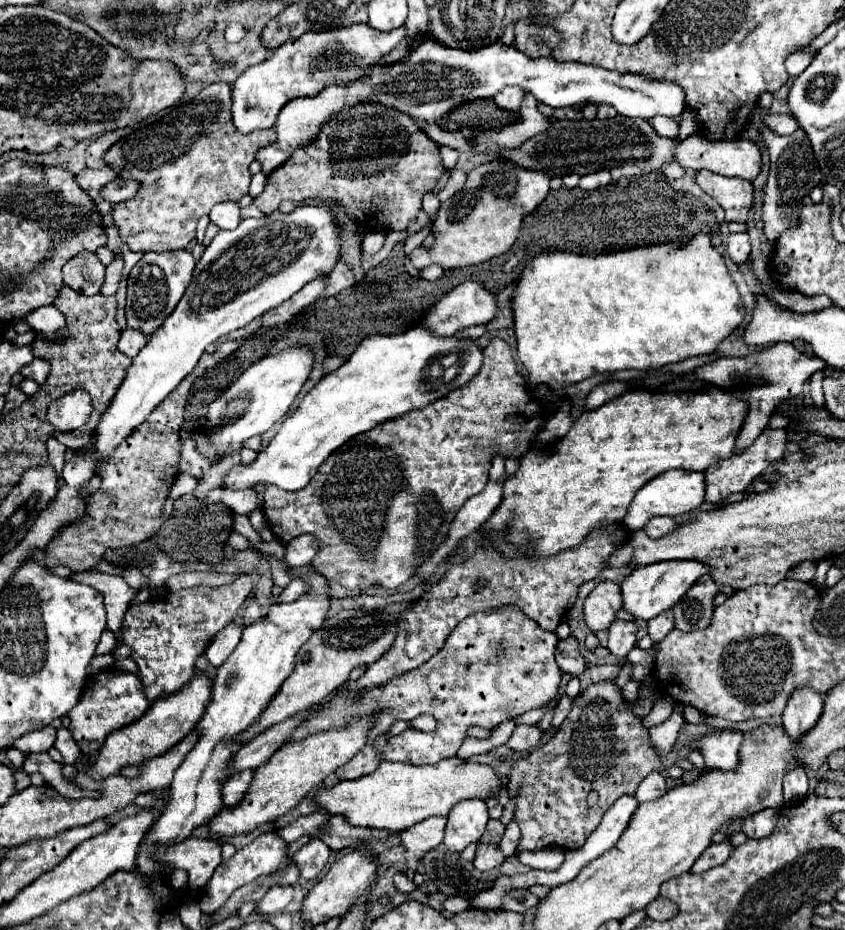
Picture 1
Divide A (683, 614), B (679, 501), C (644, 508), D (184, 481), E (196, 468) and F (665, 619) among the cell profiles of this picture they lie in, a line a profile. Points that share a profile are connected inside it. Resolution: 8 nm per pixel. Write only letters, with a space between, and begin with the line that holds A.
A
B C
D
E
F

